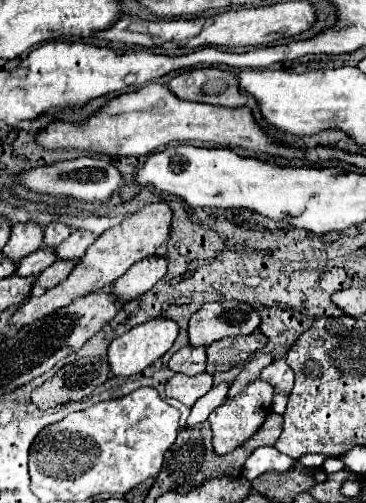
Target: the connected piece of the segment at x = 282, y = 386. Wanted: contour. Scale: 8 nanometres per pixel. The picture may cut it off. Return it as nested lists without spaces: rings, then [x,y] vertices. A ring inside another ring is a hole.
[[[281,358],[281,360],[275,360],[271,362],[263,372],[261,372],[261,378],[269,384],[275,386],[275,402],[273,402],[271,409],[277,414],[283,414],[287,406],[287,394],[293,386],[293,370],[287,366],[287,362]]]

